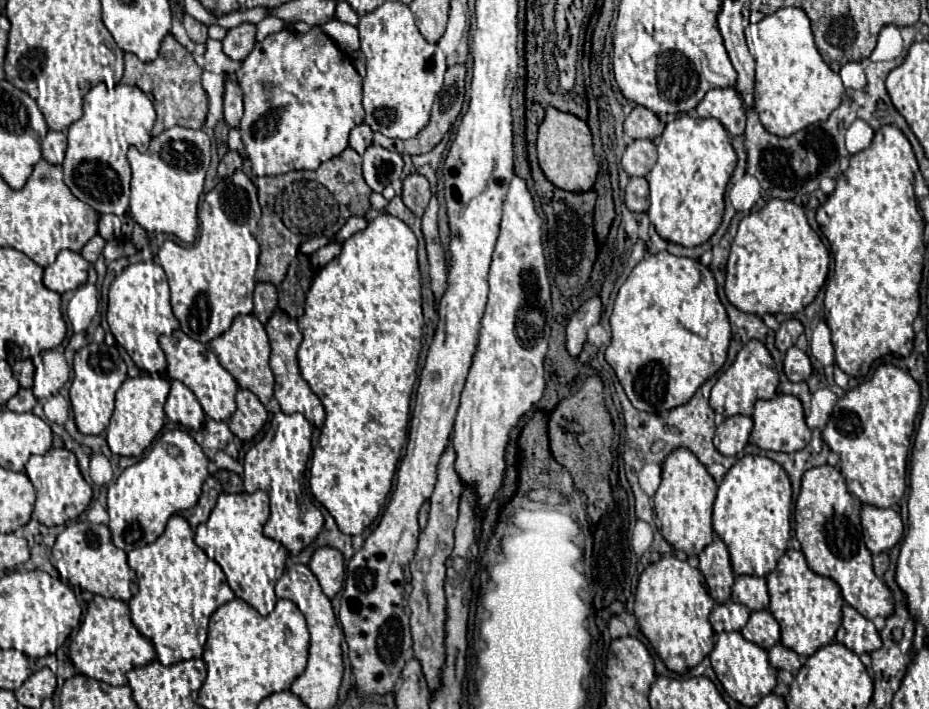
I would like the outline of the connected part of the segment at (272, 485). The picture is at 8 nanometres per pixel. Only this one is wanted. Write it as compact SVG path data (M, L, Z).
M275 412L265 436L247 450L243 458L245 474L243 484L247 492L265 490L271 500L271 516L263 528L265 536L281 542L291 554L299 554L323 528L321 512L309 512L303 504L301 480L307 472L307 462L311 456L311 424L299 412L283 414Z

